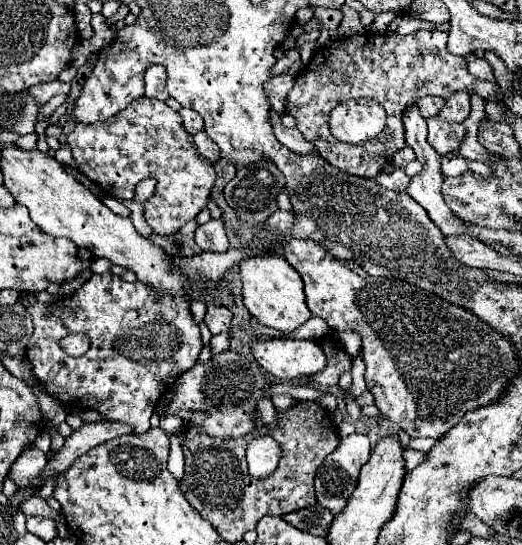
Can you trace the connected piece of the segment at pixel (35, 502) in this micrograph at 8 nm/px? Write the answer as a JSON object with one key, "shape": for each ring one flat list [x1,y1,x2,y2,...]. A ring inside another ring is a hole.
{"shape":[[39,492,33,494,31,498,27,498,23,504,21,504,21,512,27,514,27,516,43,516,43,518,53,518,59,516,61,512,55,512,47,506,47,502,43,498,39,498]]}

